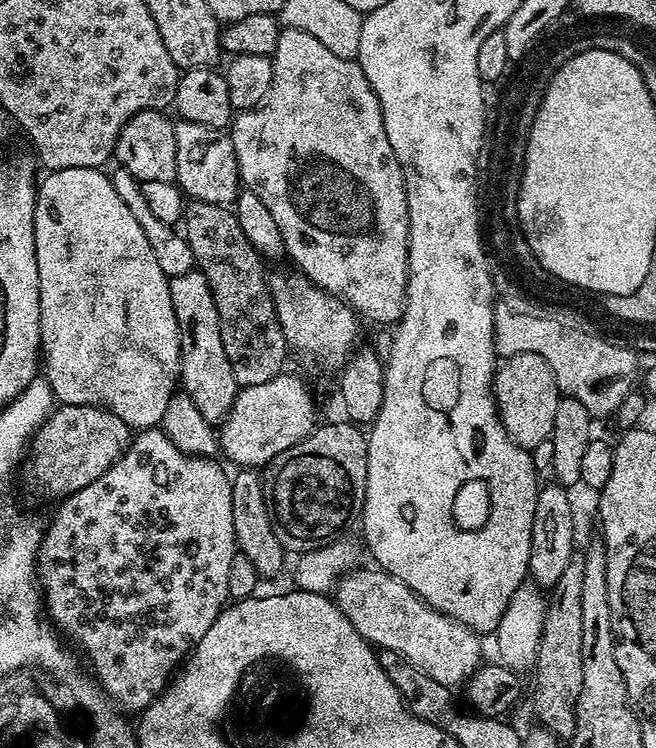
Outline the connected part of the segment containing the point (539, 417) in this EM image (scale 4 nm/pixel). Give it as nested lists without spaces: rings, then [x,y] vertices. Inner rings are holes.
[[[529,352],[507,357],[497,367],[494,391],[500,420],[516,444],[531,450],[534,446],[538,446],[538,442],[551,437],[554,413],[558,410],[562,393],[554,370],[546,366],[546,358]]]

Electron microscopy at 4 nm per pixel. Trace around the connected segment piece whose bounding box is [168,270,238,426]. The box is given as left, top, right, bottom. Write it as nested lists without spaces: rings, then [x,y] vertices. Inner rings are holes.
[[[199,270],[178,274],[168,281],[170,302],[174,302],[174,318],[178,318],[180,331],[180,384],[182,390],[198,406],[206,422],[219,425],[228,416],[238,385],[230,358],[226,358],[226,346],[222,346],[222,330],[218,306],[214,306],[214,294],[210,282]]]

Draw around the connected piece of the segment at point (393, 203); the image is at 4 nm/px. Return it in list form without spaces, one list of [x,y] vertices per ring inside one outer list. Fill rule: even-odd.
[[[281,27],[278,48],[272,53],[271,58],[274,78],[268,97],[256,108],[236,112],[230,125],[230,135],[234,142],[234,154],[238,158],[238,170],[243,187],[254,190],[254,194],[262,198],[266,210],[270,210],[274,222],[278,222],[282,230],[282,242],[287,259],[292,259],[300,267],[297,269],[303,275],[307,276],[313,284],[317,284],[322,291],[329,292],[330,295],[337,296],[339,300],[349,304],[365,321],[368,319],[376,324],[395,325],[404,313],[406,302],[410,226],[404,175],[398,158],[394,154],[394,146],[390,146],[390,138],[386,138],[386,122],[382,118],[380,99],[374,94],[370,82],[366,82],[366,74],[362,74],[362,66],[356,60],[338,58],[338,54],[326,50],[326,46],[322,46],[322,42],[314,38],[314,34],[306,34],[306,30]]]

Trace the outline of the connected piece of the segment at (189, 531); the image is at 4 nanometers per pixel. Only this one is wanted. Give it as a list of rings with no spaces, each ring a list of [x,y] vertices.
[[[159,427],[137,431],[132,443],[128,445],[128,449],[120,456],[120,460],[114,462],[114,466],[110,466],[110,470],[106,470],[106,474],[102,474],[102,478],[94,478],[94,482],[90,482],[90,486],[82,486],[82,490],[63,497],[61,504],[64,505],[57,510],[56,517],[53,518],[49,526],[47,524],[43,529],[44,541],[40,544],[38,579],[47,619],[81,653],[84,651],[88,655],[89,665],[87,664],[87,667],[90,669],[95,683],[108,696],[109,701],[115,702],[125,713],[139,714],[143,712],[168,687],[174,673],[188,659],[193,646],[202,642],[206,630],[210,630],[210,626],[214,626],[218,614],[229,603],[230,566],[238,555],[236,535],[234,534],[234,502],[232,501],[232,482],[229,473],[224,473],[215,464],[216,462],[215,459],[207,456],[192,456],[190,453],[184,452],[172,441],[171,436],[168,436]]]

